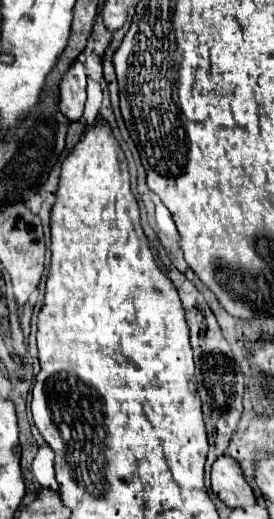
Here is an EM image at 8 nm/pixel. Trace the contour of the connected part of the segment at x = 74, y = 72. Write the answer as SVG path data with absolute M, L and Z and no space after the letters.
M74 62L60 82L60 110L70 120L76 122L84 114L86 102L86 72L82 62Z

